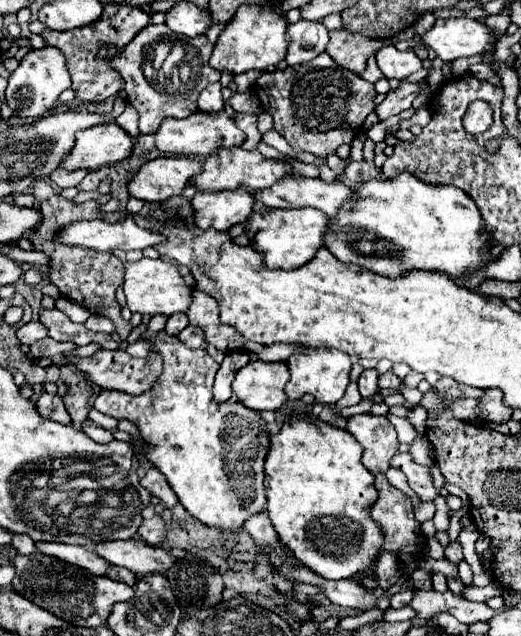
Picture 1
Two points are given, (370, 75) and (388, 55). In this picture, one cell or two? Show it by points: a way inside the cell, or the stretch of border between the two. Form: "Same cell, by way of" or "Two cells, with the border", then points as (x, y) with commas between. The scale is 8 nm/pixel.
Two cells, with the border (375, 54), (377, 66), (379, 66), (379, 70), (381, 70), (384, 77)

